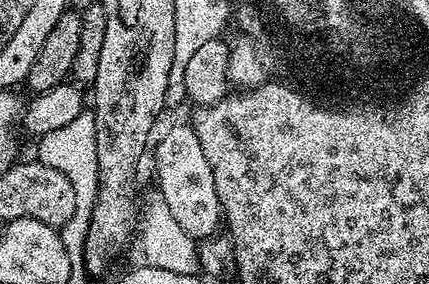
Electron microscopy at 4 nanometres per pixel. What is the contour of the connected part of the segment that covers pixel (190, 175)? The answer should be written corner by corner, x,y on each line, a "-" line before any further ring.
191,125
172,126
156,146
156,186
158,197
165,201
174,221
195,240
213,237
222,226
218,192
214,188
214,172
202,153
202,143

